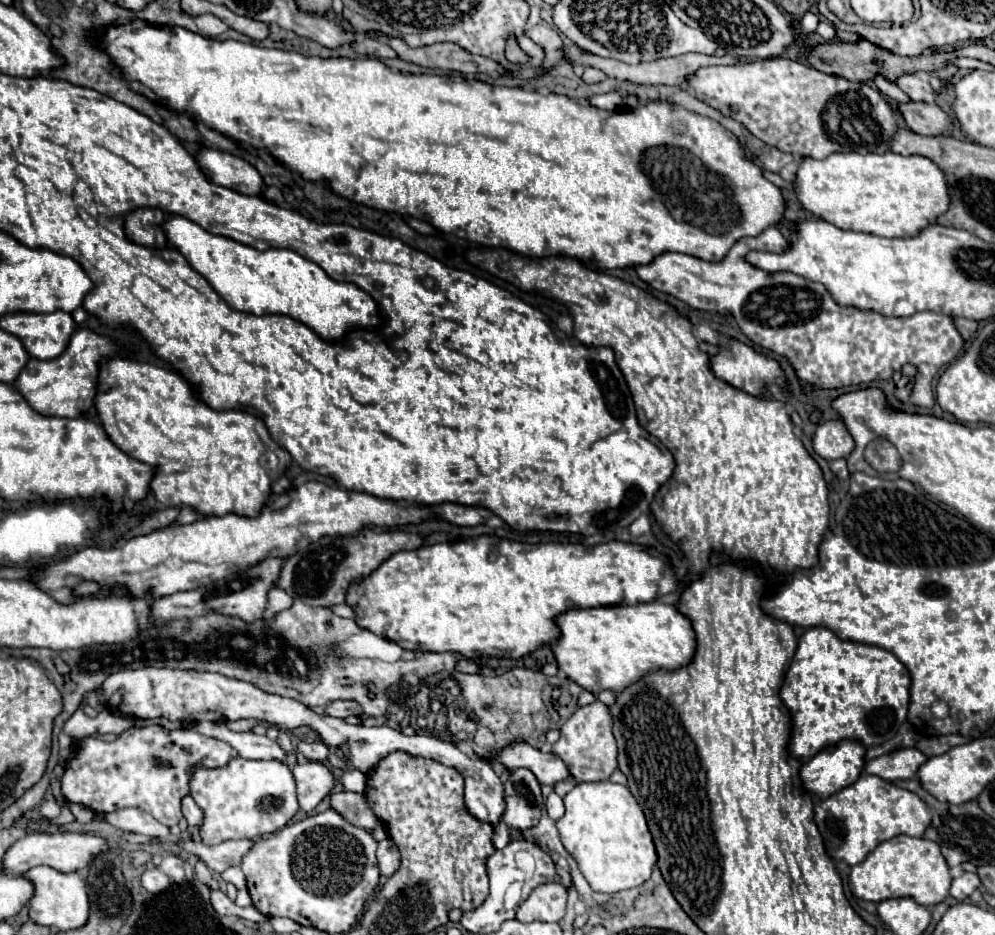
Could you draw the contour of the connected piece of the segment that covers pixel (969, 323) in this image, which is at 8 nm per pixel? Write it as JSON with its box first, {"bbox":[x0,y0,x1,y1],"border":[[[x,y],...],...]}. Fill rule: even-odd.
{"bbox":[954,318,978,340],"border":[[[956,318],[956,320],[954,320],[954,326],[956,326],[956,330],[960,332],[960,336],[962,336],[964,340],[970,340],[970,338],[974,336],[978,324],[976,324],[974,320],[968,320],[968,318]]]}

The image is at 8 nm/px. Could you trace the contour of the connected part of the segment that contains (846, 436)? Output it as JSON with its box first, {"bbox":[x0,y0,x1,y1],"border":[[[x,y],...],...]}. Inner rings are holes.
{"bbox":[814,420,854,460],"border":[[[828,420],[814,434],[814,452],[826,460],[846,458],[854,450],[854,438],[842,420]]]}

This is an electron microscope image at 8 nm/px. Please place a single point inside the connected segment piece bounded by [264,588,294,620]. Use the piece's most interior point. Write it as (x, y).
(278, 600)

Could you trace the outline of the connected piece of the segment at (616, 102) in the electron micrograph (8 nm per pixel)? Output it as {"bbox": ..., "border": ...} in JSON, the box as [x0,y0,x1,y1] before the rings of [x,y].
{"bbox":[590,92,622,110],"border":[[[608,92],[608,94],[598,94],[590,98],[590,104],[602,110],[618,110],[622,106],[622,96],[618,92]]]}

